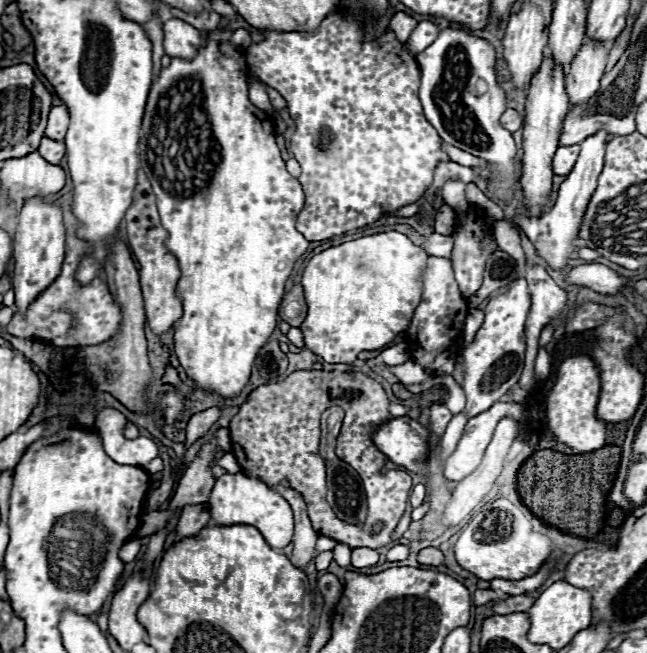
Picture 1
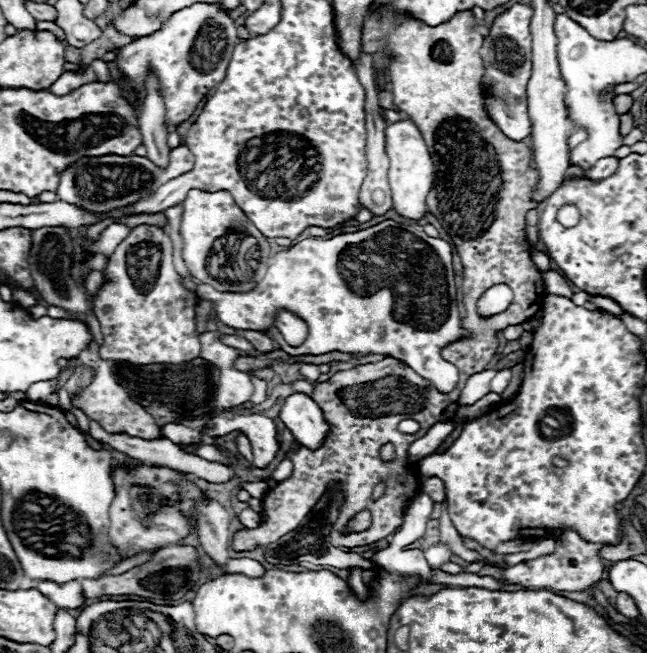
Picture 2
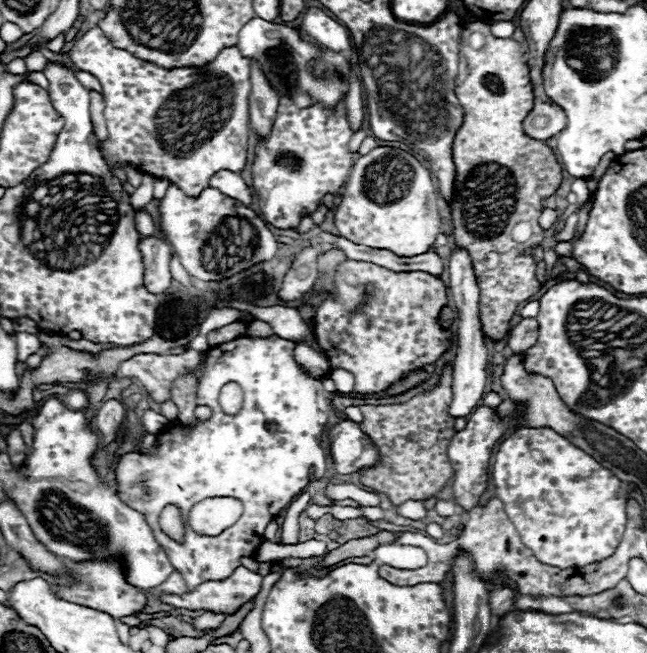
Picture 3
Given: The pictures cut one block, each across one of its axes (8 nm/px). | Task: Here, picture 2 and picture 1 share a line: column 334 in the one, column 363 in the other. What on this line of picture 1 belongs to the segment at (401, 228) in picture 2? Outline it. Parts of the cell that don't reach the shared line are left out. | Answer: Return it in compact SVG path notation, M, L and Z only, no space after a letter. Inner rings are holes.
M394 230L348 240L316 254L302 272L308 316L302 322L300 330L304 332L306 348L322 356L324 362L328 364L338 364L338 362L350 364L356 362L356 356L360 352L382 350L386 344L390 344L396 338L396 334L406 330L406 326L414 316L416 306L420 304L420 294L422 294L420 274L426 266L426 258L428 254L420 246L412 244L408 236Z

